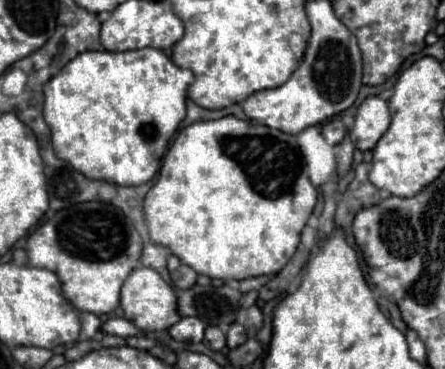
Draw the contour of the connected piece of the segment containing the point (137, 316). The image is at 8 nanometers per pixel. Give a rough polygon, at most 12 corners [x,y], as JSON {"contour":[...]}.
{"contour":[[134,268],[120,306],[146,332],[182,318],[174,288],[156,270]]}

